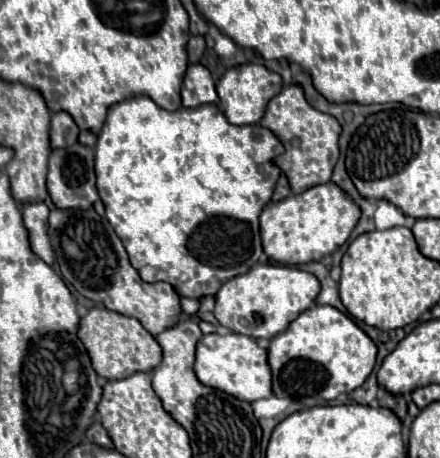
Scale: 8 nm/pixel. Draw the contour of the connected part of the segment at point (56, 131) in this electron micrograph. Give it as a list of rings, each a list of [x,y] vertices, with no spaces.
[[[54,113],[50,121],[50,147],[66,149],[78,141],[78,127],[68,113]]]

